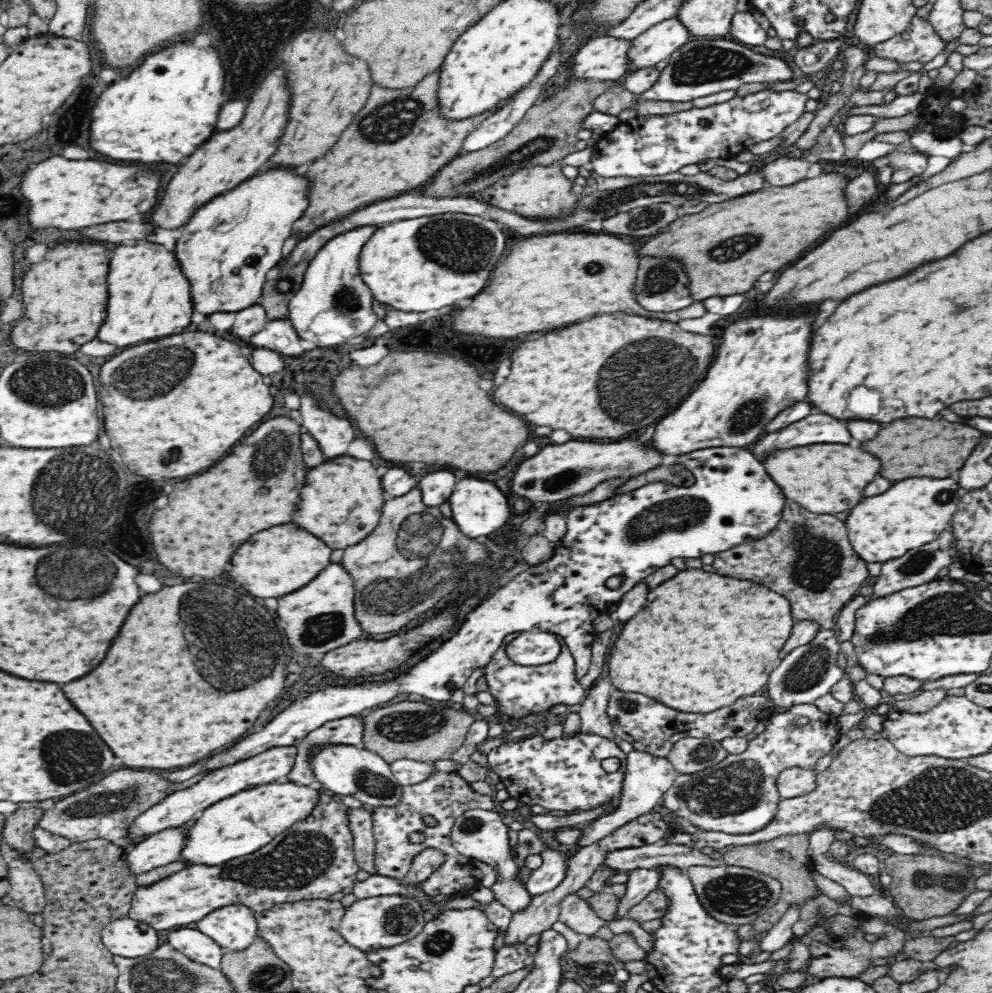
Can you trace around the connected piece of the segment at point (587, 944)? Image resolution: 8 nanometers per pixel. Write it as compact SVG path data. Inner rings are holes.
M582 937L578 950L567 950L564 958L566 957L580 964L606 962L606 964L610 964L616 970L624 968L624 965L627 963L625 960L618 960L614 957L614 953L610 949L610 944L606 940L594 937Z

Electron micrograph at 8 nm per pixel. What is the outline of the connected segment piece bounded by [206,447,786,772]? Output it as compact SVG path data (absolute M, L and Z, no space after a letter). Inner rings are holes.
M702 448L689 454L671 456L668 461L670 464L675 466L679 464L689 470L694 476L694 484L683 486L658 480L601 502L568 508L566 536L555 545L555 552L550 560L530 565L490 599L466 614L456 632L438 648L431 650L410 668L403 669L400 673L329 686L295 702L280 711L260 732L244 738L232 752L214 756L206 764L206 772L234 764L242 758L250 758L272 746L296 747L312 730L320 728L326 722L360 715L366 708L372 710L380 703L386 703L402 694L420 694L424 698L444 702L450 699L456 688L464 686L473 672L479 669L486 670L486 665L504 642L505 636L512 633L540 631L556 635L562 643L567 644L572 653L576 680L583 678L590 668L591 644L598 634L592 627L592 621L605 611L606 604L618 603L626 592L634 588L634 584L645 580L658 568L670 564L672 558L698 558L702 554L716 554L732 546L738 547L740 544L762 539L779 524L778 520L782 516L782 506L786 498L782 490L766 474L763 464L753 456L750 448ZM612 577L620 577L620 586L616 589L606 588L606 580Z

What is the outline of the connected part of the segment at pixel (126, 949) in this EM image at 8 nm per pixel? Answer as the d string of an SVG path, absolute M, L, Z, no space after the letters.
M130 917L113 920L101 931L102 943L116 956L138 958L160 946L157 930Z

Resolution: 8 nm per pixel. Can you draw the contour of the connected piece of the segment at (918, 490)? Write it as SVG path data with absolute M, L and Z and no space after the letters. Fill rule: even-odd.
M910 478L896 482L880 496L864 498L846 518L846 528L850 532L848 537L854 552L867 563L883 563L906 554L912 548L938 540L938 536L950 528L964 492L957 478Z

